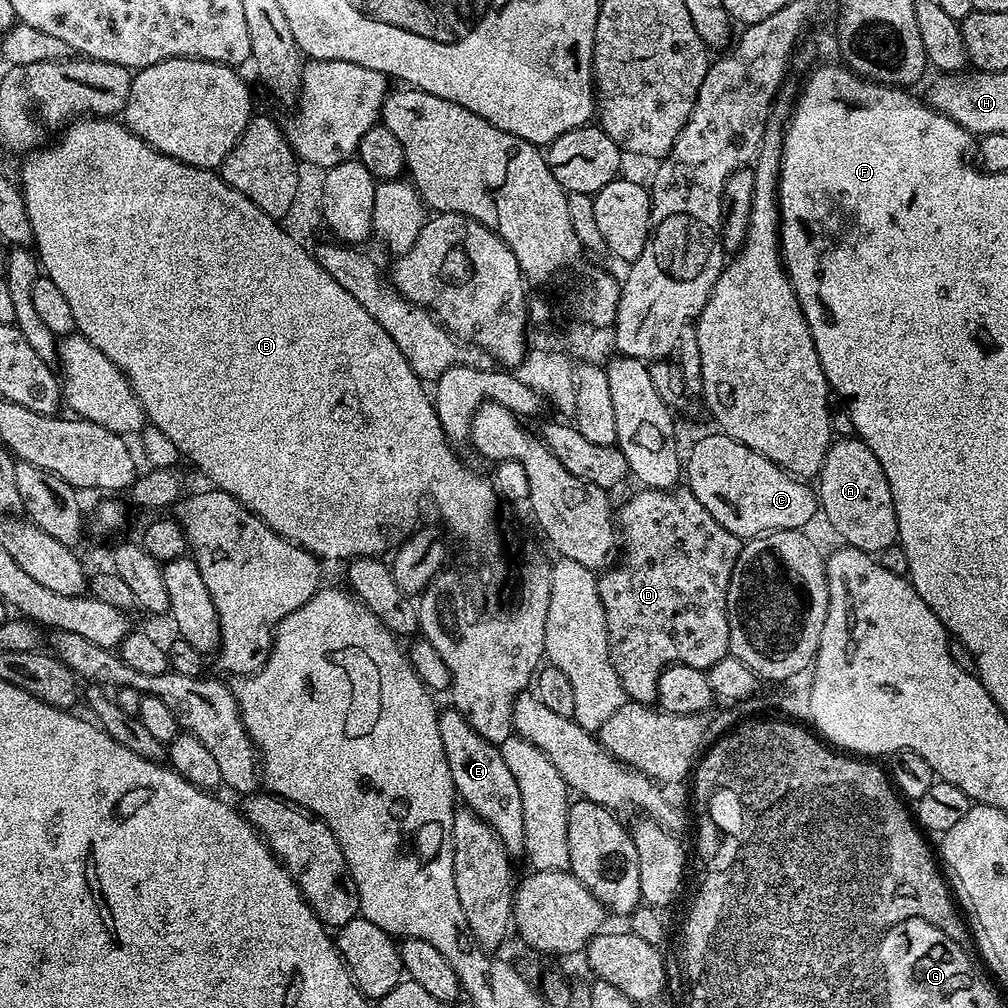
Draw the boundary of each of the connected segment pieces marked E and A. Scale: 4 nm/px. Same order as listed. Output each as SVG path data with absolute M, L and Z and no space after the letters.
M445 707L438 715L438 734L442 734L442 750L446 750L446 762L450 766L450 778L456 787L456 795L482 822L486 822L498 834L502 846L509 857L524 856L526 825L522 819L522 797L518 791L518 782L506 766L499 747L491 744L458 710Z
M849 434L845 440L833 439L818 477L818 504L822 516L832 523L843 543L869 554L879 554L886 546L897 543L898 518L886 474L866 442Z

